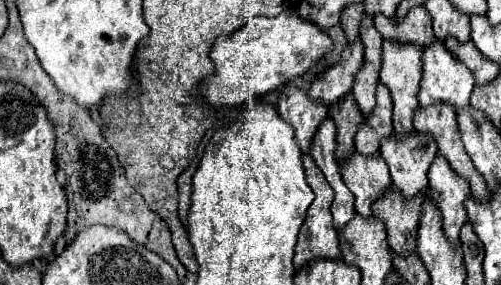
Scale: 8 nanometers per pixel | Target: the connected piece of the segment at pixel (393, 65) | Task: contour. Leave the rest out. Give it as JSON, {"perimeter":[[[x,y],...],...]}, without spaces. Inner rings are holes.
{"perimeter":[[[384,41],[382,47],[382,69],[380,81],[388,87],[394,103],[394,131],[398,137],[414,131],[414,111],[418,109],[418,91],[422,81],[422,51],[416,45],[400,45],[394,41]]]}

